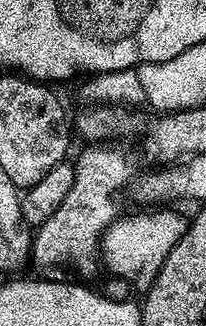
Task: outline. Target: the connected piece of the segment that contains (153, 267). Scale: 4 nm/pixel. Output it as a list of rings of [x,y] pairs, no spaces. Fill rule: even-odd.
[[[170,209],[128,217],[119,216],[102,234],[101,260],[113,276],[122,277],[131,282],[135,290],[145,291],[154,282],[155,275],[159,273],[160,267],[171,254],[172,248],[186,234],[188,225],[187,217]]]

